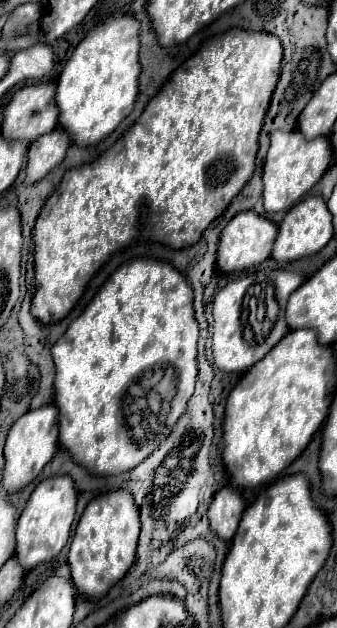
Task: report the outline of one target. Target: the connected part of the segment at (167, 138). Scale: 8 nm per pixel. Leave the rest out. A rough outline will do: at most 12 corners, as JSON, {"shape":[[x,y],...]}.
{"shape":[[269,33],[207,39],[33,227],[41,325],[141,233],[199,241],[253,175]]}

